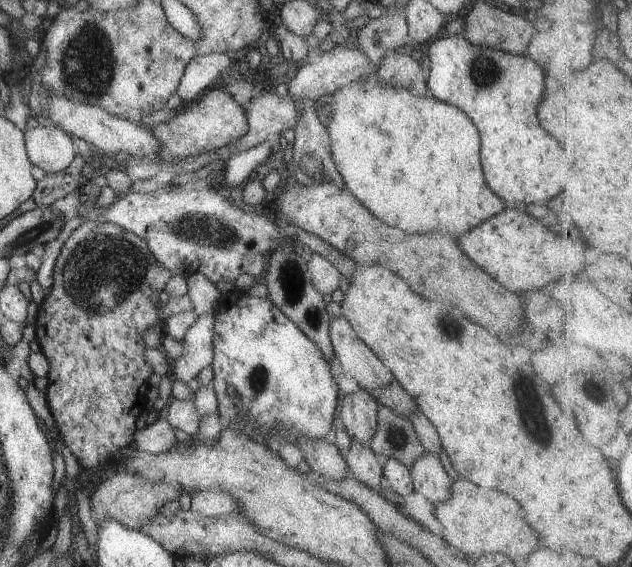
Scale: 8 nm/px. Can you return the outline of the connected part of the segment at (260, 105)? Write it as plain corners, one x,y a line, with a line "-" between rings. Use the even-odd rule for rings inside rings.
262,92
258,94
258,96
255,96
251,103
243,109
245,110
245,116
249,126
248,132
231,146
220,147
212,153
198,155
192,164
192,170
200,171
204,165
210,164
210,162
218,162
219,159
226,162
235,153
247,151
248,149
263,143
270,134
280,134
282,130
285,131
288,130
288,128
294,130
297,125
299,108
297,107
295,100
290,96
279,98
274,92

